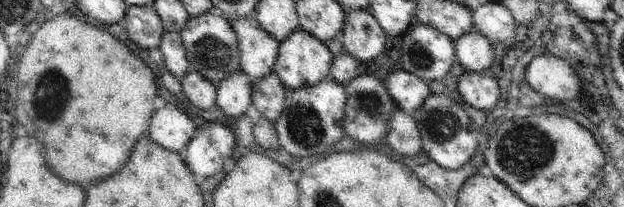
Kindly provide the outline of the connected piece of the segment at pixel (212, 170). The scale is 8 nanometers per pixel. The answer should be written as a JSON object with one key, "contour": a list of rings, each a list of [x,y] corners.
{"contour":[[[203,122],[195,130],[187,150],[183,150],[185,164],[201,180],[222,172],[225,159],[235,148],[235,130],[223,123]]]}

